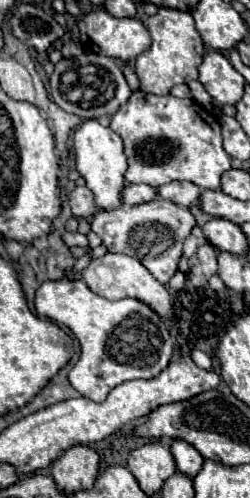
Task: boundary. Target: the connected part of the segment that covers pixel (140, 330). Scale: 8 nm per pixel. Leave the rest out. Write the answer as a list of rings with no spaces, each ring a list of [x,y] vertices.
[[[58,279],[38,287],[34,305],[40,315],[66,325],[78,337],[82,355],[68,379],[76,391],[92,401],[104,401],[124,381],[156,377],[172,359],[174,343],[164,319],[140,299],[108,301],[92,293],[84,281]]]

